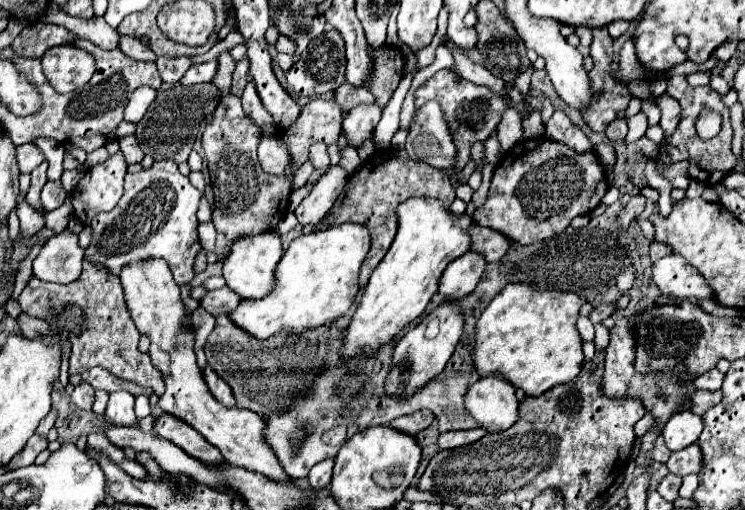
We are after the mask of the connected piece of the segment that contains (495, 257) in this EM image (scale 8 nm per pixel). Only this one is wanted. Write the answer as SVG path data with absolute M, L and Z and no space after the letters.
M472 225L470 235L472 235L472 251L484 253L488 263L500 261L508 253L508 249L512 245L512 241L506 235L494 231L490 227Z

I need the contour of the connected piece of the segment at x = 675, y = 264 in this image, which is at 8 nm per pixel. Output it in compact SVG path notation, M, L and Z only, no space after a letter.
M676 253L656 261L652 265L652 277L660 293L670 299L714 297L706 279L690 263L686 263L682 255L676 255Z

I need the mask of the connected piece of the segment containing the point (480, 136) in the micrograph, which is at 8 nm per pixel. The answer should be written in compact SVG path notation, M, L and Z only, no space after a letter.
M444 69L444 71L438 71L432 79L428 79L416 91L416 107L422 107L426 101L432 101L432 99L436 99L442 105L450 135L456 143L456 169L458 171L462 171L466 167L466 163L470 159L472 145L476 141L486 141L498 129L500 115L510 107L510 97L508 97L508 91L506 91L508 87L512 89L514 83L508 83L504 87L504 97L502 97L486 85L476 85L472 81L466 81L466 79L456 81L456 75L448 69Z

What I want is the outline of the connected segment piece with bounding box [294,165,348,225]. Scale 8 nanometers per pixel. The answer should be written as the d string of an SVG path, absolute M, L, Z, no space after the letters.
M330 165L328 171L314 185L310 195L296 207L294 211L296 219L302 225L306 225L306 223L316 223L320 217L324 217L336 203L346 181L348 181L346 169L340 165Z

